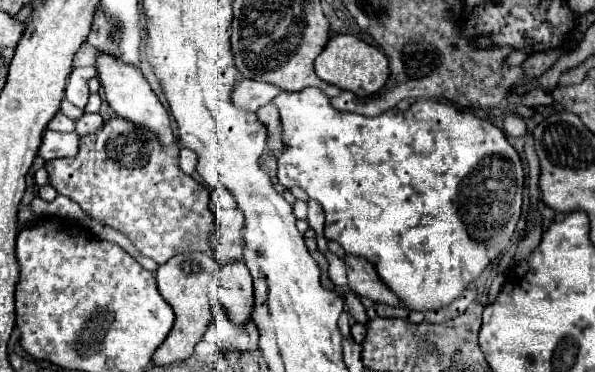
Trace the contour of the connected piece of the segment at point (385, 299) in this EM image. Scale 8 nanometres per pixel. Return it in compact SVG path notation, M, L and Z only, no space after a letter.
M346 257L346 271L348 271L348 287L356 291L360 297L392 307L402 305L398 295L390 291L390 287L380 279L372 263L358 257Z

